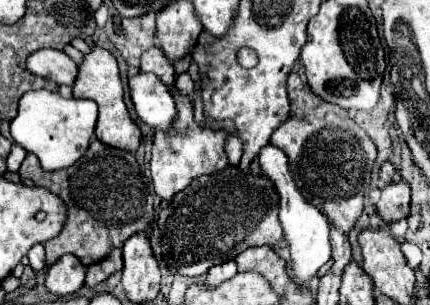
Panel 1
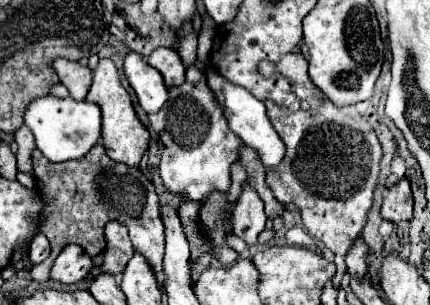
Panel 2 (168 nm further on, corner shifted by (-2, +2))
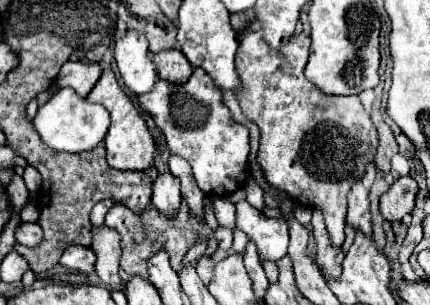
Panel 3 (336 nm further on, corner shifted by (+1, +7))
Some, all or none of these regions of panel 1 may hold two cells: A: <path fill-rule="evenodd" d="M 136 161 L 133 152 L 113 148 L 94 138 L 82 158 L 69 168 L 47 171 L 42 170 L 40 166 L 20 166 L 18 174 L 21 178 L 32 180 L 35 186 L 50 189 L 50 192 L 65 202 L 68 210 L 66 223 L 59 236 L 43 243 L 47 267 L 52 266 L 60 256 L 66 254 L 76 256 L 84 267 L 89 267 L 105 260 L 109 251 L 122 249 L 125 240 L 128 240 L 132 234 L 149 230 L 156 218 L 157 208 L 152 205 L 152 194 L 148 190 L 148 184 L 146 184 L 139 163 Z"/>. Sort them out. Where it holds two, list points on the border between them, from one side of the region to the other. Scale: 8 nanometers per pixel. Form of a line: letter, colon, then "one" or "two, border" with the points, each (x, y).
A: one

